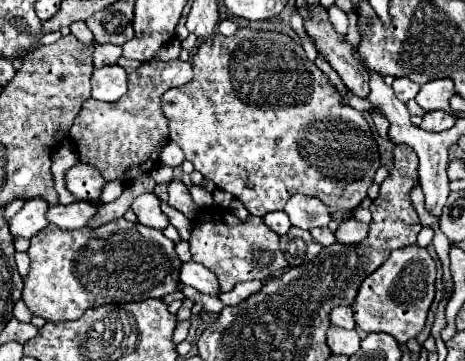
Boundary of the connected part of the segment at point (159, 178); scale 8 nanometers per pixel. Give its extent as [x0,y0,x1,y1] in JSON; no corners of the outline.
[150,164,172,184]

